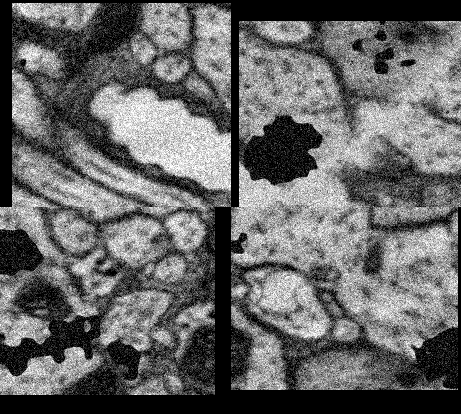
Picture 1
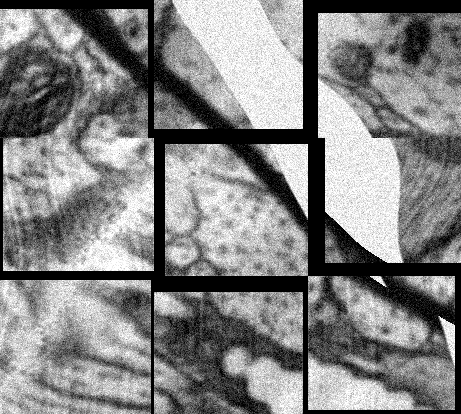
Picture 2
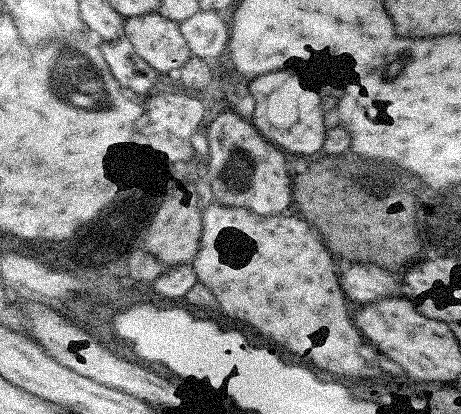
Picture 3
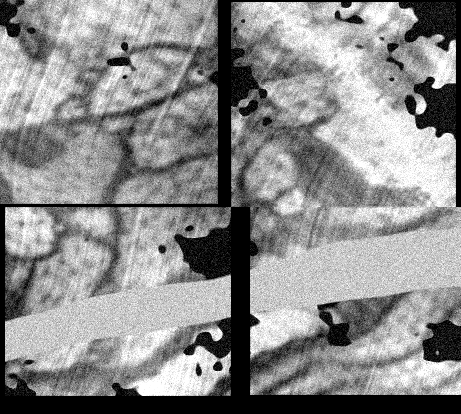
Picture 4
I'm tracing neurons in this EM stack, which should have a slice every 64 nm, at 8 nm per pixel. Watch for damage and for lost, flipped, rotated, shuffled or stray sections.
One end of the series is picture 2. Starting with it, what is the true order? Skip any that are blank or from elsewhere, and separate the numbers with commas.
2, 4, 3, 1

